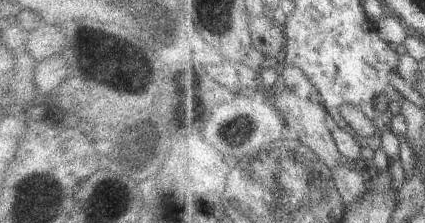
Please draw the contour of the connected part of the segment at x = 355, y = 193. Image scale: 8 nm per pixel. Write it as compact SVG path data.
M336 166L333 169L333 176L347 206L360 202L365 192L369 190L370 179L366 170L358 171L349 166Z

